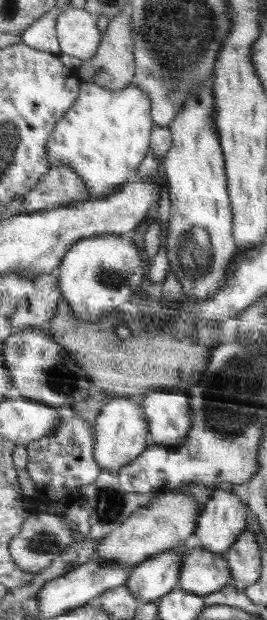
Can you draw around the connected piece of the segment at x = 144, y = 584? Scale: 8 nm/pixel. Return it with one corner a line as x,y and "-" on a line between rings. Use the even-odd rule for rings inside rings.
184,547
144,560
124,585
139,597
139,604
160,599
178,587
184,570

